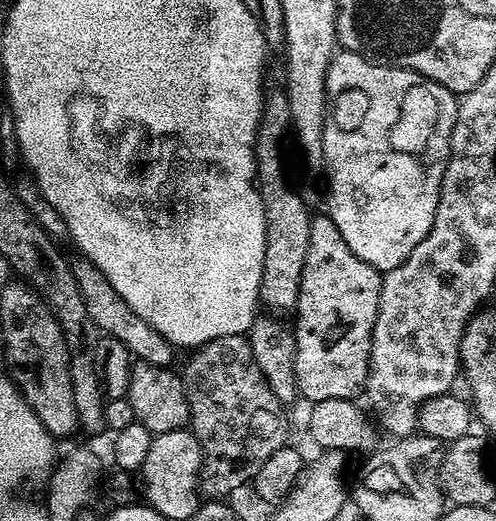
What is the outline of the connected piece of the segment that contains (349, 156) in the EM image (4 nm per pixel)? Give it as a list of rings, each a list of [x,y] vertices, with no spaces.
[[[346,49],[332,56],[326,72],[326,92],[328,118],[324,121],[322,170],[328,173],[327,213],[358,260],[366,260],[381,272],[393,270],[422,244],[434,224],[448,157],[452,155],[457,95],[418,72],[373,62]]]

